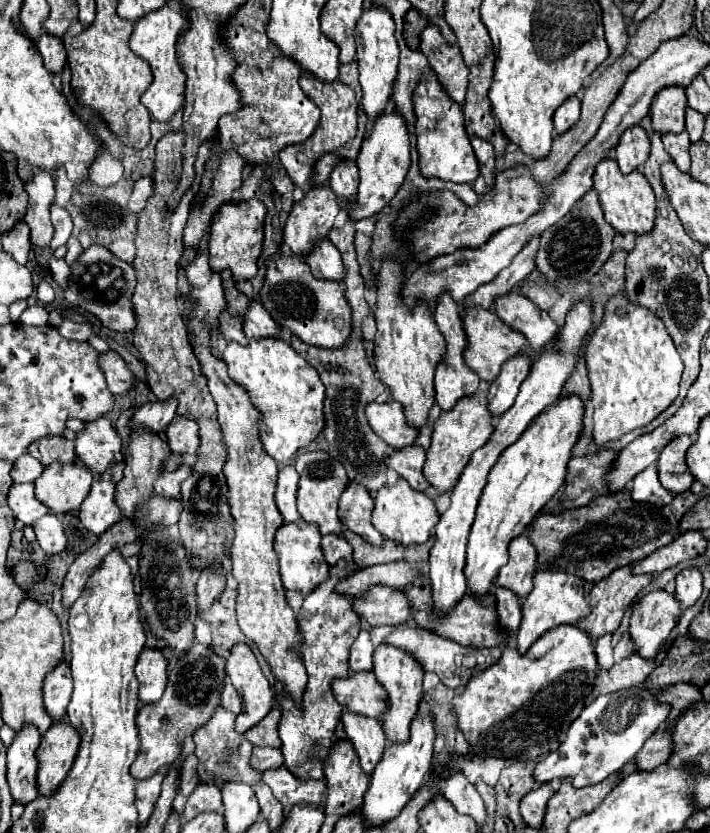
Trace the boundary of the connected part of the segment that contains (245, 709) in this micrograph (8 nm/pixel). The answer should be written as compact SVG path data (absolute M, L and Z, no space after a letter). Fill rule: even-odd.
M238 642L230 648L230 656L226 658L226 676L230 678L232 686L238 690L238 694L242 696L242 712L236 716L236 722L234 722L234 728L236 732L246 732L248 728L252 728L254 724L258 724L258 720L262 720L266 716L266 712L272 710L274 706L274 690L270 688L268 680L264 678L252 650L248 644L244 642Z

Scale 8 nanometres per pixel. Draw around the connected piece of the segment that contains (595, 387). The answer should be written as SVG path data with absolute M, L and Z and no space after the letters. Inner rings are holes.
M624 292L606 302L604 318L590 334L584 358L594 406L592 438L598 446L650 424L678 396L682 360L664 322L650 310L632 304Z

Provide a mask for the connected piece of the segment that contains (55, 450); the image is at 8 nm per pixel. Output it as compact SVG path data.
M44 436L44 438L34 440L28 446L28 454L34 456L44 466L52 462L74 462L76 460L74 442L62 436Z

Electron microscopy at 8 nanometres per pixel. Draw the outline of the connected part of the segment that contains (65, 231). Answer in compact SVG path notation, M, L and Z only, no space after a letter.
M56 204L52 206L52 226L54 226L54 236L50 240L50 248L56 250L58 246L64 246L66 240L70 238L70 234L72 234L70 214Z

